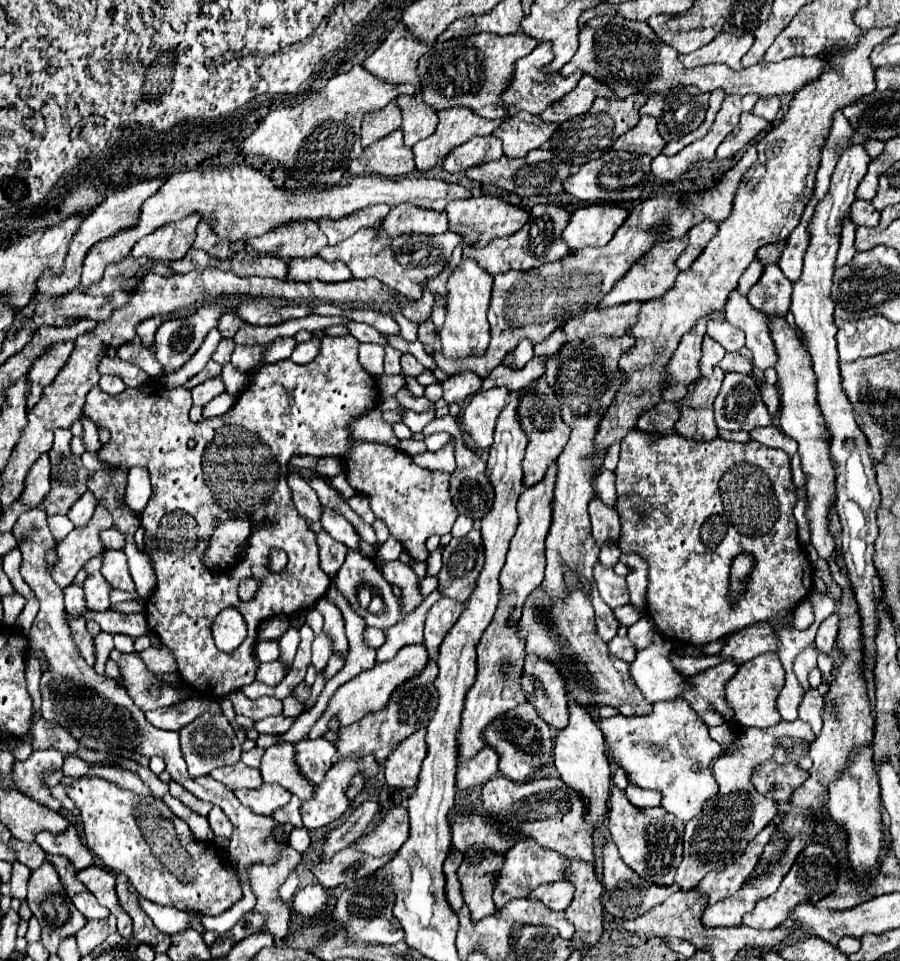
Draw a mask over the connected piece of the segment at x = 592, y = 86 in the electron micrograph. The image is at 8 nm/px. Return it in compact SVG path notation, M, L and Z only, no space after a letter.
M584 75L580 79L580 83L560 101L556 101L554 105L550 105L540 117L542 121L550 121L550 123L562 123L568 121L570 117L582 115L592 107L592 101L596 97L612 97L614 93L610 93L610 89L606 89L606 85L602 85L600 81L596 81L590 75Z

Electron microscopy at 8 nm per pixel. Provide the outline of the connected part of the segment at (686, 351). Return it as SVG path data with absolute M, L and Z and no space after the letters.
M724 311L710 313L706 321L698 321L698 325L694 325L694 329L690 329L686 337L682 337L678 349L674 351L674 357L666 363L668 384L689 385L700 377L696 363L700 359L700 343L702 343L702 337L706 335L706 325L710 321L724 321L724 319L726 319Z

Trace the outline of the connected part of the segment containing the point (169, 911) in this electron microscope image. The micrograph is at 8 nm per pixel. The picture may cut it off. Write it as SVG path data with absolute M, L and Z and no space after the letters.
M140 897L140 903L142 903L142 909L150 915L152 923L162 931L162 933L168 933L168 935L174 935L176 931L186 931L190 929L190 915L184 913L184 911L174 911L172 907L160 907L152 901L146 901Z

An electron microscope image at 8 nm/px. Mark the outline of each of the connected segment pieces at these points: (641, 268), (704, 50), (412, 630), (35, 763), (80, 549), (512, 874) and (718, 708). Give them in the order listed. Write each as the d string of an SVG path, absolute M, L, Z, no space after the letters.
M686 237L672 239L672 241L664 241L664 243L654 245L622 279L618 279L614 283L614 289L606 297L602 297L602 301L598 303L596 309L602 311L602 309L614 307L614 305L622 305L622 303L630 303L630 301L650 301L650 299L662 297L670 289L670 285L674 285L676 275L680 273L674 263L676 263L678 255L684 249L686 249Z
M720 33L708 45L688 53L684 57L684 65L690 69L690 67L698 67L698 65L724 63L730 69L744 69L740 59L750 49L752 43L754 43L752 33L746 33L742 37L736 37L736 35L730 35L730 33Z
M434 591L430 593L422 605L404 617L404 621L396 623L394 627L390 627L386 631L386 643L376 649L378 653L378 661L390 661L390 657L394 657L398 653L398 649L402 649L404 645L412 645L412 643L422 643L422 631L424 631L424 619L426 619L426 611L440 599L440 593Z
M46 749L46 751L34 751L26 761L20 761L14 765L14 779L26 795L30 795L34 801L60 811L60 803L52 797L50 787L42 783L42 775L60 769L64 763L64 757L56 749Z
M98 503L90 523L86 527L76 527L62 543L58 543L56 563L52 565L50 573L62 589L72 583L76 573L90 557L96 557L104 549L98 539L98 531L108 527L112 527L110 511L102 503Z
M518 839L516 845L506 853L506 865L500 873L498 885L494 889L494 901L498 911L512 899L518 897L528 897L530 891L534 891L538 885L550 883L550 881L560 881L564 879L564 857L558 855L552 849L544 849L532 839Z
M722 661L722 665L690 677L688 681L692 687L678 697L686 699L706 725L726 723L732 719L732 711L728 709L728 703L724 699L724 681L728 681L732 673L736 673L736 663Z

